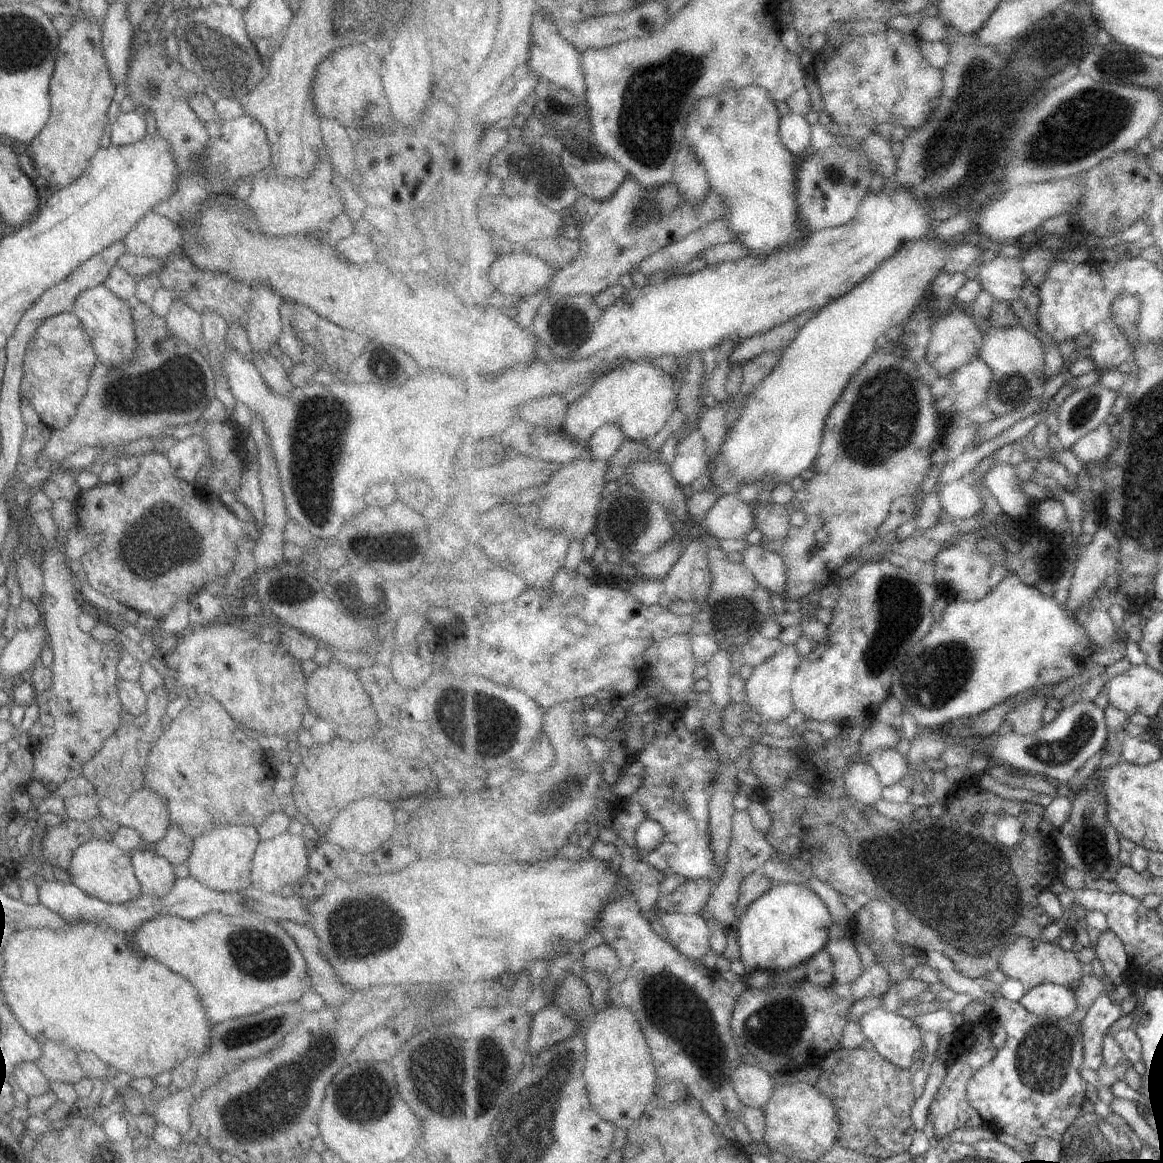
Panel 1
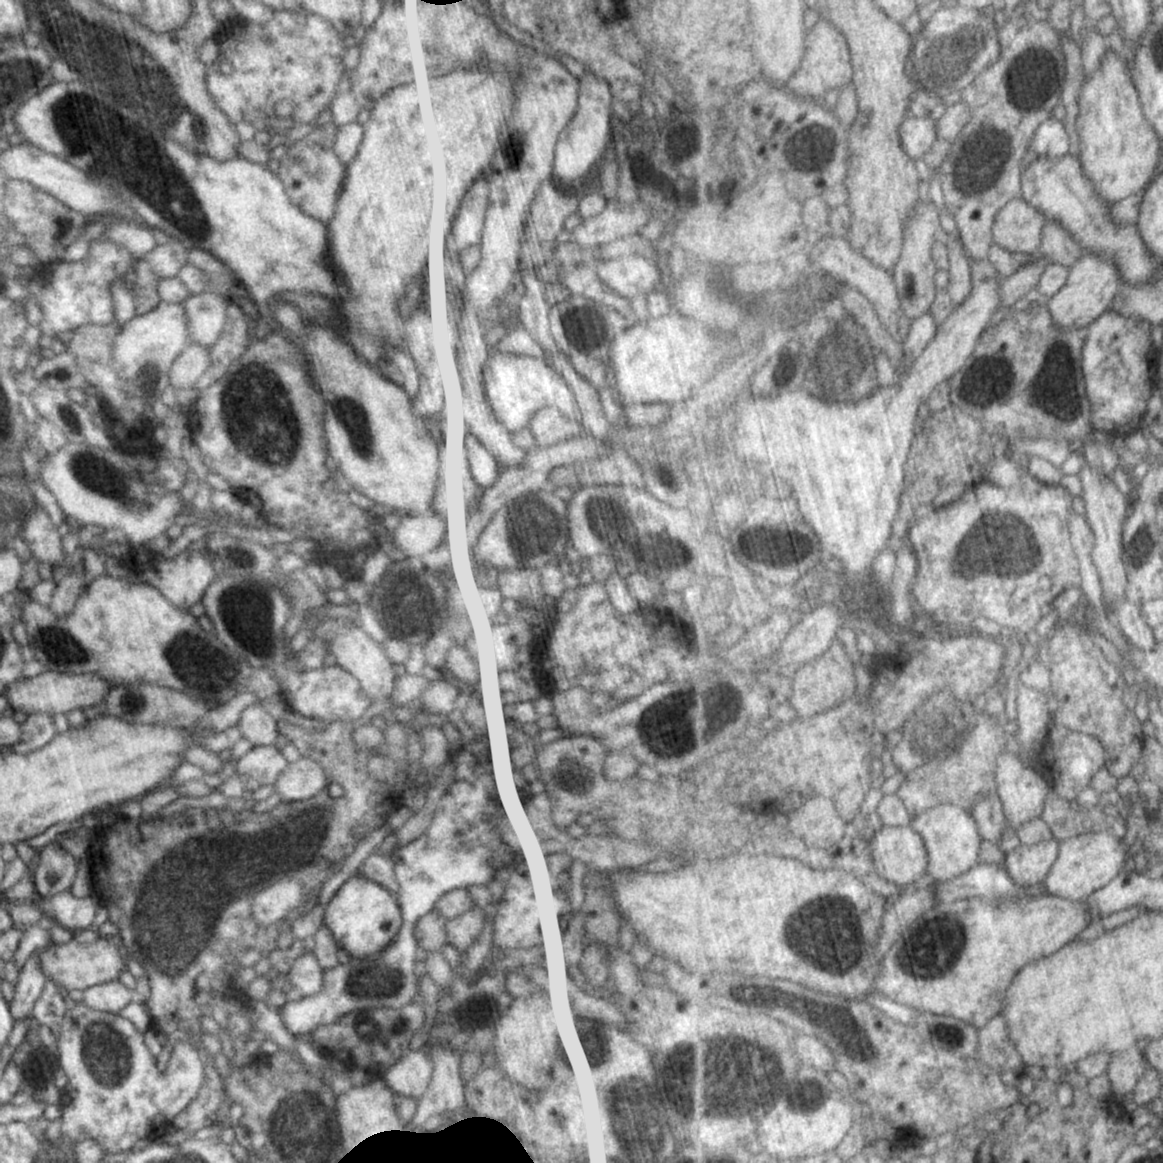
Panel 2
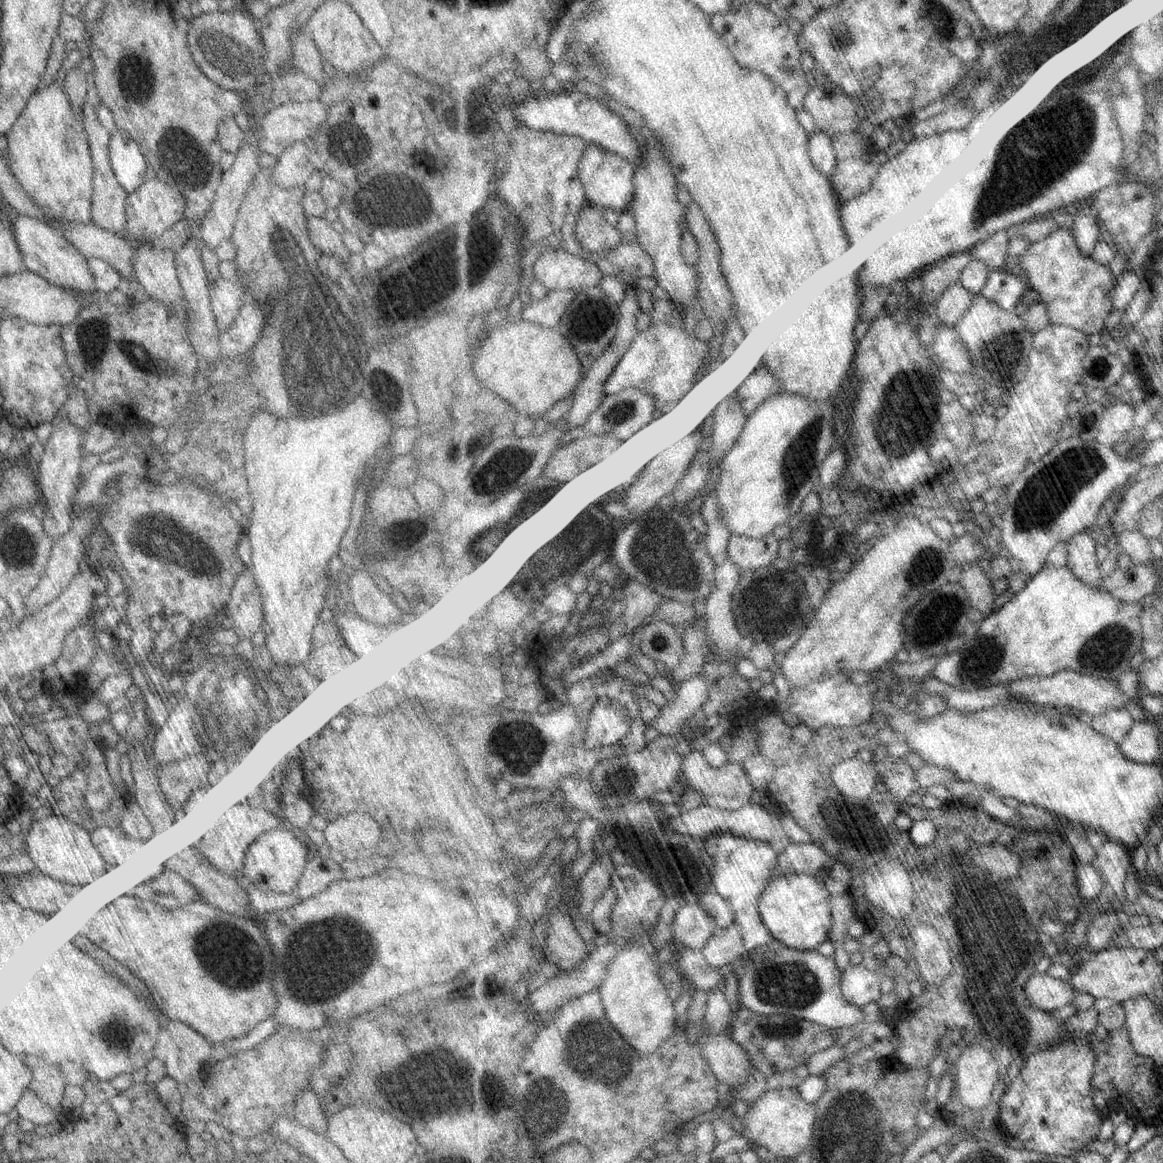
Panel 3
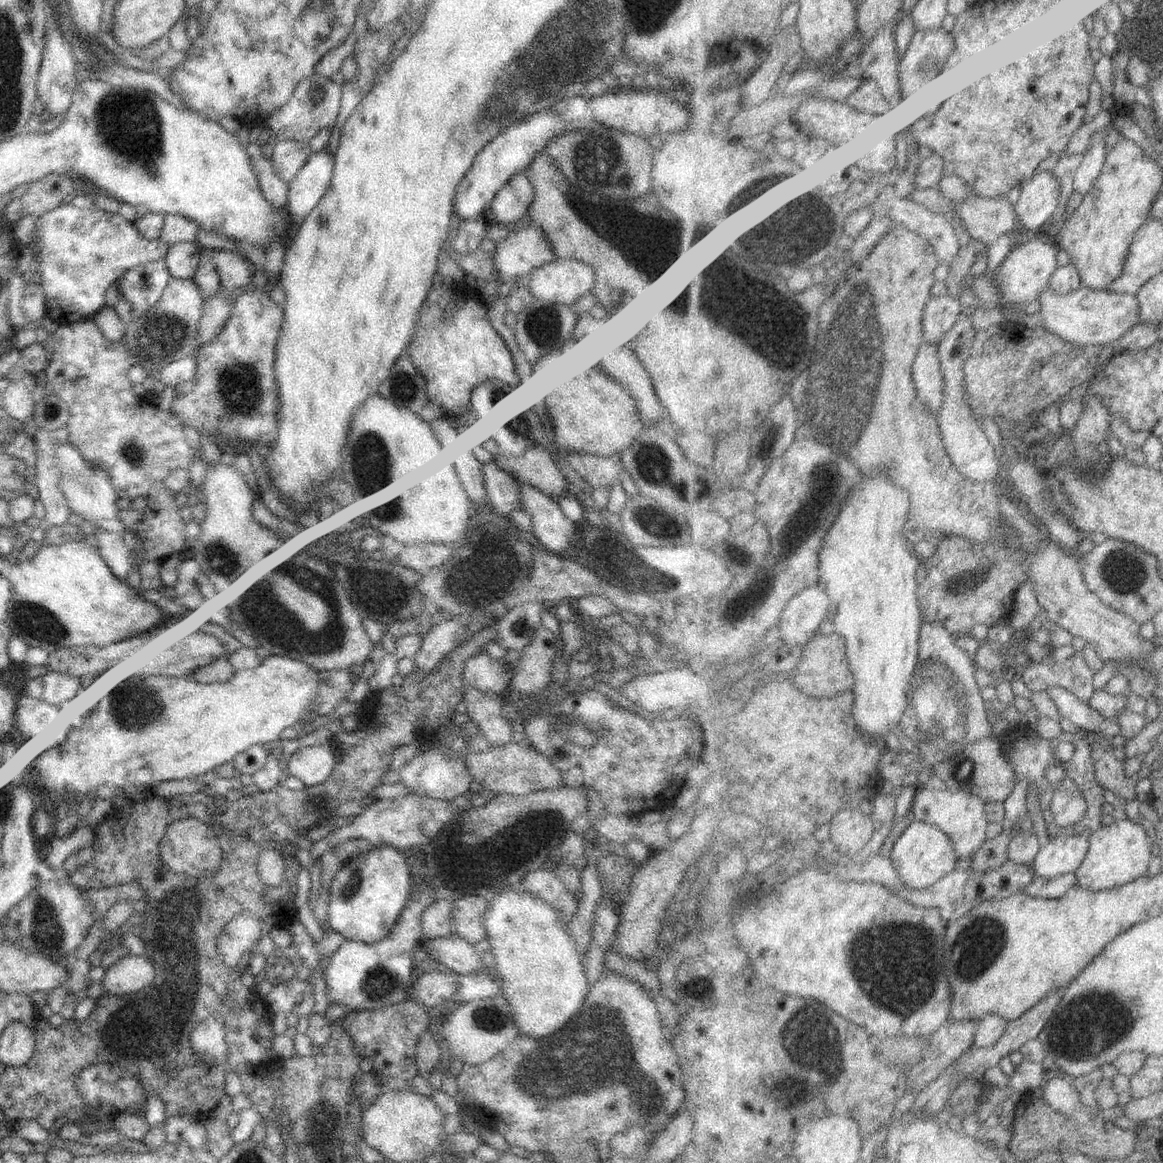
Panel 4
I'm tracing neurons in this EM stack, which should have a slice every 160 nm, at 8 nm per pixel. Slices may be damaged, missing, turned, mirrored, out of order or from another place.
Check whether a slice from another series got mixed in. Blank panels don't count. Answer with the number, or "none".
none

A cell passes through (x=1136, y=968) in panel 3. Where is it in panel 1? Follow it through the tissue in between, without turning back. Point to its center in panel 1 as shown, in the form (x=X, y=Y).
(x=1033, y=962)

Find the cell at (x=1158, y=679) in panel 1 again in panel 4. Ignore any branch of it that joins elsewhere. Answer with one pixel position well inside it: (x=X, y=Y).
(x=175, y=656)

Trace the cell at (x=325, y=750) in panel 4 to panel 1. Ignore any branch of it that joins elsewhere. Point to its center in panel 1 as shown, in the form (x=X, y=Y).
(x=862, y=781)

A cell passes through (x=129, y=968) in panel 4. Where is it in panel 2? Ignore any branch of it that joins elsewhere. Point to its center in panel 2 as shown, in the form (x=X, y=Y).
(x=112, y=997)

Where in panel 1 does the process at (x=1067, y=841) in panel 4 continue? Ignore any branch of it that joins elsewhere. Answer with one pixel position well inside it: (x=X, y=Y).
(x=155, y=876)

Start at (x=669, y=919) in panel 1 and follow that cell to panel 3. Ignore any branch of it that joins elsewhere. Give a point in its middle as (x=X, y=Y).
(x=694, y=927)

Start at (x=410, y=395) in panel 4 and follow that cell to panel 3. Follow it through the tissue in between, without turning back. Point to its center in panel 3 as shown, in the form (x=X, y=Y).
(x=761, y=385)

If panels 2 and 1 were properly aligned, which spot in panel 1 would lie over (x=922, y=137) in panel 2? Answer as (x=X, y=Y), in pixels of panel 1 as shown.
(x=253, y=139)

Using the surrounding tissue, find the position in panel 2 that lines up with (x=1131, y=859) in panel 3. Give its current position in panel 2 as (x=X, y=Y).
(x=33, y=852)

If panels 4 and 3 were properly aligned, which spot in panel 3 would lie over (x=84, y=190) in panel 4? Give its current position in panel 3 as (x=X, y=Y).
(x=1090, y=197)

